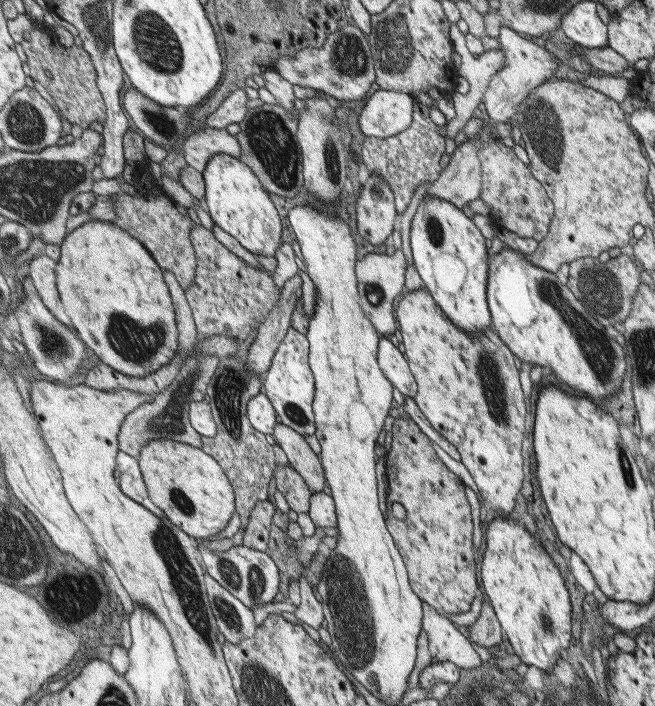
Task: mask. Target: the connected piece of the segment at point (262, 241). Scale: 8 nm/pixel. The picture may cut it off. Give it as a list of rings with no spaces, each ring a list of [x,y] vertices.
[[[221,153],[207,163],[203,174],[206,180],[203,206],[213,222],[231,233],[253,254],[275,257],[281,246],[281,238],[285,235],[283,222],[269,191],[263,186],[262,180],[259,180],[258,173],[240,158]]]

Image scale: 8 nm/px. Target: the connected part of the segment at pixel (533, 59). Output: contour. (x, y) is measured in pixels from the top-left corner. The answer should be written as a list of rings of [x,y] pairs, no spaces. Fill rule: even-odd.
[[[500,26],[495,28],[494,35],[499,44],[499,50],[505,55],[504,65],[490,79],[487,85],[482,103],[486,112],[484,119],[488,124],[496,122],[507,123],[519,114],[518,103],[528,97],[529,91],[535,88],[541,82],[550,79],[551,73],[557,68],[557,59],[545,48],[535,46],[531,40],[526,37],[519,37],[517,33],[508,27]]]

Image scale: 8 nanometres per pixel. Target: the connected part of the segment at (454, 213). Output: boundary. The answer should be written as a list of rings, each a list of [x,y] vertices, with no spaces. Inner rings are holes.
[[[425,196],[418,204],[410,224],[409,246],[411,248],[412,265],[415,268],[423,288],[431,295],[433,302],[445,318],[457,328],[470,335],[479,335],[483,326],[489,326],[489,312],[485,304],[485,278],[487,273],[487,246],[480,230],[469,220],[461,210],[457,210],[450,201]]]

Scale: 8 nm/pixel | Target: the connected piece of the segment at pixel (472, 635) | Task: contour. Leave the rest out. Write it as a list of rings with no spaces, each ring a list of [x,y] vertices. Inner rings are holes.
[[[482,603],[479,617],[467,628],[469,631],[469,640],[477,643],[479,646],[486,648],[504,643],[500,624],[496,619],[494,610],[487,603]]]

